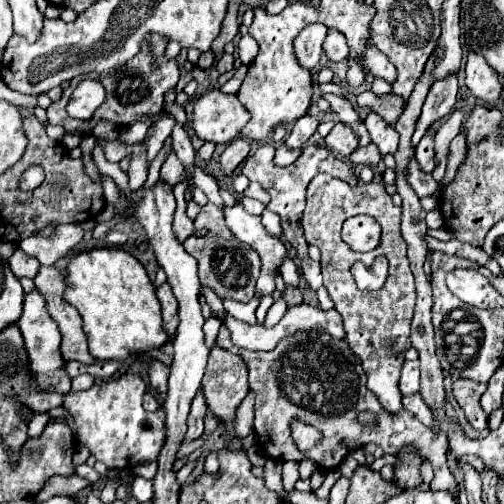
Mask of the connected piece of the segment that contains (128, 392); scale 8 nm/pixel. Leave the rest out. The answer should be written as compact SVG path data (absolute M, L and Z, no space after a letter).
M127 372L85 392L67 392L63 406L77 420L79 442L87 446L91 454L97 460L105 462L109 468L127 470L141 462L157 460L159 448L163 446L163 410L147 414L143 410L143 396L143 378Z

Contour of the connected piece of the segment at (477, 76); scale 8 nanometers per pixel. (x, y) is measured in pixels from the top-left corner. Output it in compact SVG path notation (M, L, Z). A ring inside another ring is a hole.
M469 52L465 72L467 72L465 82L471 94L489 106L495 106L497 100L501 98L501 82L499 82L497 72L483 60L483 56Z

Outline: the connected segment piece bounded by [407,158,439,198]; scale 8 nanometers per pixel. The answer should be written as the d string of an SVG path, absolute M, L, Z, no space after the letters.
M412 158L411 162L409 162L407 172L409 172L407 180L409 180L411 188L415 190L415 194L417 194L419 198L423 198L423 196L431 196L431 194L435 194L435 190L439 188L439 184L433 180L431 174L419 172L419 164L415 158Z

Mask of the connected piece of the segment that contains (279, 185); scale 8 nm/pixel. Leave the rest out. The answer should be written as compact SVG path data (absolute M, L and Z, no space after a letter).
M265 144L261 146L253 156L249 156L245 162L243 162L243 174L249 178L249 180L257 180L265 192L271 196L271 202L267 204L267 208L275 214L281 216L281 226L283 226L283 236L287 242L291 242L291 246L297 250L297 258L301 260L301 274L305 278L305 282L309 284L311 290L319 290L323 286L323 276L321 276L321 268L319 268L319 262L313 262L309 256L307 256L307 242L303 238L303 228L299 224L301 220L301 214L303 214L303 208L305 208L305 188L309 184L309 180L313 176L317 176L319 172L327 172L331 174L333 178L339 178L351 186L355 186L359 180L351 168L351 164L339 160L333 152L329 152L327 148L323 146L307 146L303 148L303 154L297 158L297 162L293 162L291 166L277 166L273 162L273 154L275 154L275 148L271 144Z

